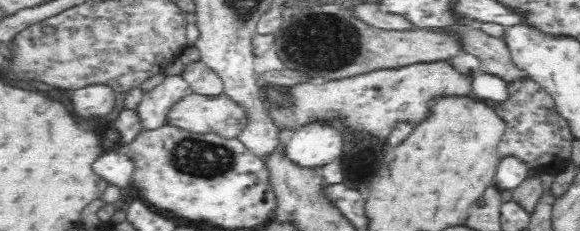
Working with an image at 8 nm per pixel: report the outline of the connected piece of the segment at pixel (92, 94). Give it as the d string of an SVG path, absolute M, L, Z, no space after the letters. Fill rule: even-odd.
M90 85L73 93L73 111L81 119L105 117L115 107L115 90L106 85Z

